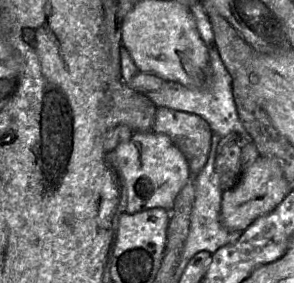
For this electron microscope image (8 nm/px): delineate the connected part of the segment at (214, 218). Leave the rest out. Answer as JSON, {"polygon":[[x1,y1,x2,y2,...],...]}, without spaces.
{"polygon":[[211,148,208,161,203,169,195,176,195,199,190,214,190,227,187,239,182,251,180,265,185,267,190,259,201,251,214,254,219,248,235,242,242,231,226,228,220,221,220,211,223,191,212,183,212,175,215,167,217,148]]}

